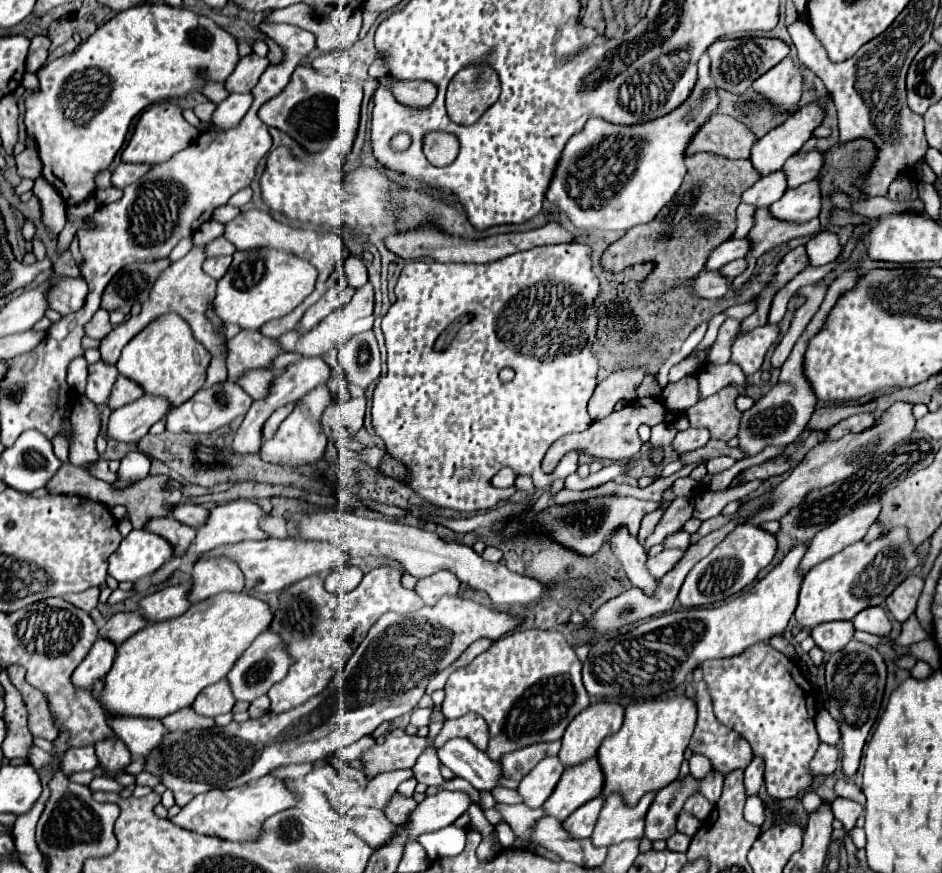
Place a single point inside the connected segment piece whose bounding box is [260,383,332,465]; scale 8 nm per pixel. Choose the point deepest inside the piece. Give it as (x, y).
(299, 439)

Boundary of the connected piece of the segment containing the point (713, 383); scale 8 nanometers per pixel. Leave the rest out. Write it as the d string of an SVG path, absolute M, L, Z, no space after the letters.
M708 363L700 373L698 373L698 381L700 381L700 399L720 391L726 385L740 385L746 387L746 375L742 375L740 367L734 367L734 363L726 363L726 365L712 365Z

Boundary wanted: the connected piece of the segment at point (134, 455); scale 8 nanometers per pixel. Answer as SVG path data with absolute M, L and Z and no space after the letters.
M130 451L122 461L118 469L118 483L112 483L112 489L126 489L134 485L136 481L144 479L150 469L150 459L140 451Z

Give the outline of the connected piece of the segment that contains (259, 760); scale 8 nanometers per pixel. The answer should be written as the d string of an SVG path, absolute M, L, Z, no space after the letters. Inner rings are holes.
M442 597L434 607L424 607L414 615L398 615L386 613L382 615L374 627L368 631L364 641L358 645L350 661L346 663L344 671L334 675L330 687L304 703L302 707L288 711L288 713L272 713L268 711L260 719L250 719L246 723L232 721L226 727L212 727L212 729L194 729L194 731L174 731L166 735L166 743L154 751L154 755L146 757L146 771L160 775L162 783L174 791L176 805L184 807L196 795L208 793L212 789L232 789L244 785L252 779L260 779L270 775L278 767L296 765L296 763L316 763L336 749L356 743L360 737L372 733L382 721L396 719L408 711L412 711L420 697L426 691L428 681L444 671L452 661L460 657L460 653L480 637L488 637L492 641L500 639L504 633L514 629L518 621L506 613L492 611L476 601L462 599L462 597Z

